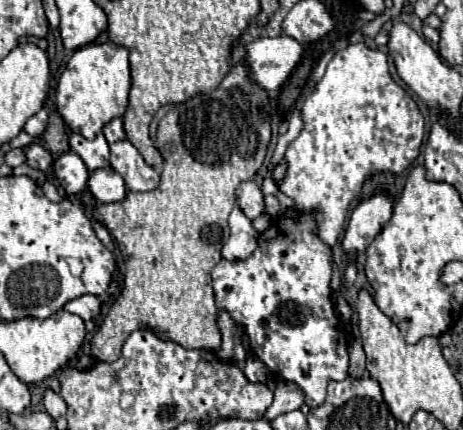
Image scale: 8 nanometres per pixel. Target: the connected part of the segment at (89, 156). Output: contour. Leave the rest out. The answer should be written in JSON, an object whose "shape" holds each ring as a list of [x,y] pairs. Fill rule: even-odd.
{"shape":[[[71,133],[69,145],[71,151],[83,159],[89,171],[109,167],[109,145],[103,135],[97,135],[95,139],[85,139],[81,133]]]}

